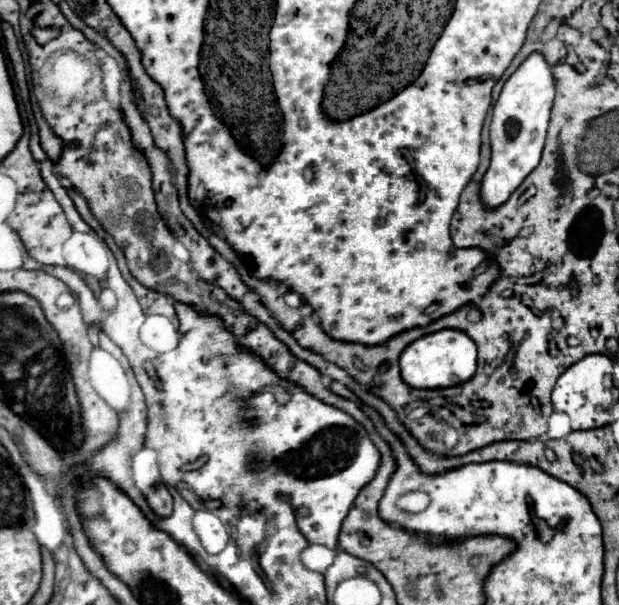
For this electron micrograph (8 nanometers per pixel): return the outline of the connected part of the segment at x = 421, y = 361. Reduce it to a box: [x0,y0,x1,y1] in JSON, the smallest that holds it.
[400,329,476,389]

